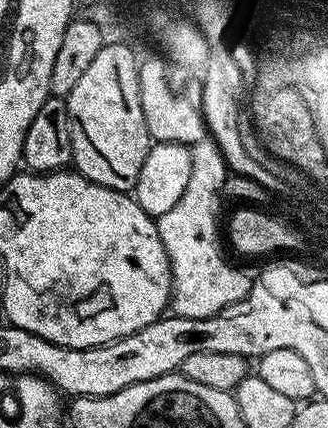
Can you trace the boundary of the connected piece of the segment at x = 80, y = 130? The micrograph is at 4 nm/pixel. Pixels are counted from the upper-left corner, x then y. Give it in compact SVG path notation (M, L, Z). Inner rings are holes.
M126 41L102 44L92 65L88 65L80 81L65 96L74 150L72 163L78 174L127 193L133 192L152 146L148 125L144 125L144 109L140 109L140 59L129 45Z

